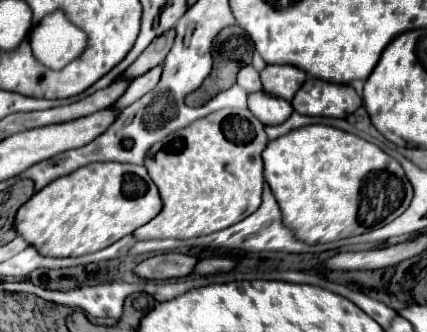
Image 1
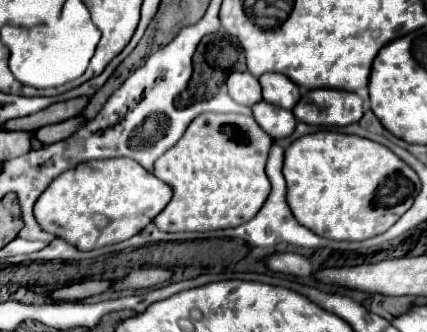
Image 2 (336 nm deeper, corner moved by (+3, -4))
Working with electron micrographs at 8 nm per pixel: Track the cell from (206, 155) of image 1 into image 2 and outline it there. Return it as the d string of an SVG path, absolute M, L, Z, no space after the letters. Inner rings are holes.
M200 114L184 132L184 136L164 152L154 166L154 174L166 180L174 188L170 204L154 218L154 224L166 232L184 230L216 230L232 228L242 222L252 220L270 194L270 180L264 172L272 138L256 124L252 116L244 114Z

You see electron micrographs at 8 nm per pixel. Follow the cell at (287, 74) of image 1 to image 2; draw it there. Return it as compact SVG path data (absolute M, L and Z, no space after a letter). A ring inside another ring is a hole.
M262 74L260 78L264 102L292 110L300 100L300 88L284 74Z

